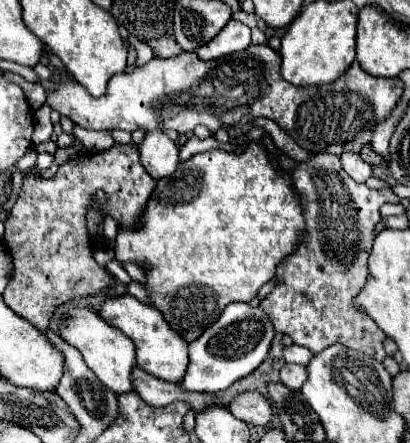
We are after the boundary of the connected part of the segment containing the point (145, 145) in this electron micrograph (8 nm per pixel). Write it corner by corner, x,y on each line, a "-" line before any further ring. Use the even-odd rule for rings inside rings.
149,131
139,145
141,165
149,171
153,179
171,177
179,163
179,147
163,133
163,131

